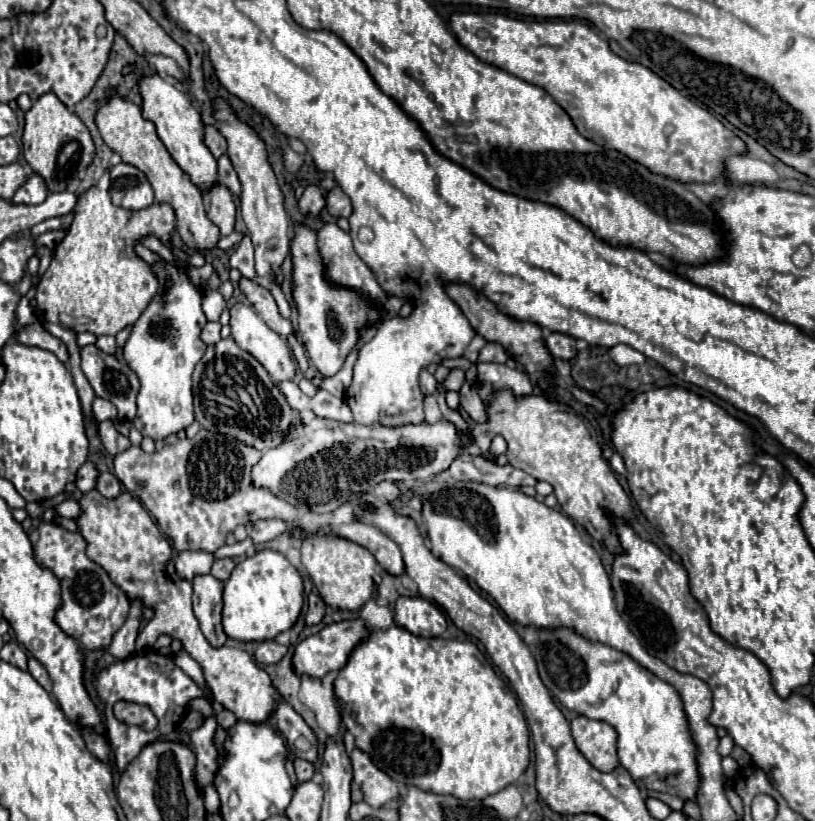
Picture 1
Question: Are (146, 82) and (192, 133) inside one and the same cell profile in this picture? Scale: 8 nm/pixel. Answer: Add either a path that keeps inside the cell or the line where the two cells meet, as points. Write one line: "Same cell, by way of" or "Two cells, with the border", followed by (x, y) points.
Same cell, by way of (163, 97), (189, 134)

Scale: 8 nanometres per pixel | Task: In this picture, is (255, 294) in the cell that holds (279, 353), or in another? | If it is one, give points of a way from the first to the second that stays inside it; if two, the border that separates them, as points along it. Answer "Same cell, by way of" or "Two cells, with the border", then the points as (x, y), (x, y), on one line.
Two cells, with the border (244, 300), (254, 307), (256, 313), (265, 321), (269, 328), (272, 328), (277, 334), (286, 337)

